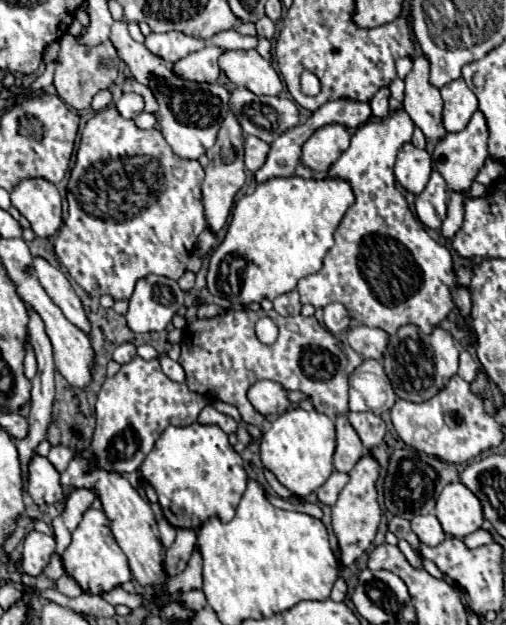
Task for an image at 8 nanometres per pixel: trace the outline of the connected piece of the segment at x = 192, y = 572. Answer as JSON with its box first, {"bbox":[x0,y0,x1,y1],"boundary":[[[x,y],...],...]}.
{"bbox":[165,550,201,594],"boundary":[[[197,550],[193,552],[193,556],[191,556],[187,568],[185,568],[185,572],[179,574],[179,576],[171,576],[165,588],[171,594],[175,594],[179,590],[187,592],[187,590],[193,590],[193,588],[201,588],[201,558],[199,558]]]}

